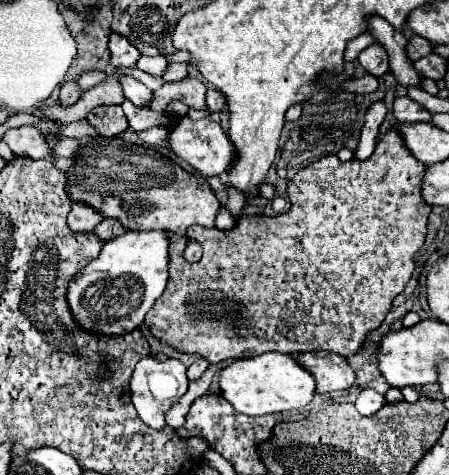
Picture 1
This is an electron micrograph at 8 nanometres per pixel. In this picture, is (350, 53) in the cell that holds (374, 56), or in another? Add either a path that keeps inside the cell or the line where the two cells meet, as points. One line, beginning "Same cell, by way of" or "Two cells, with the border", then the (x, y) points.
Two cells, with the border (357, 60), (358, 54), (360, 54), (360, 52), (362, 52), (364, 48), (367, 48), (371, 44), (376, 44), (376, 42), (378, 42)

